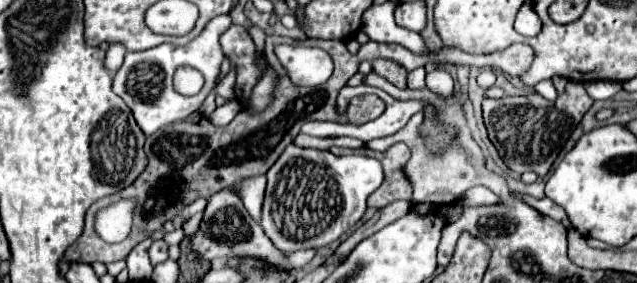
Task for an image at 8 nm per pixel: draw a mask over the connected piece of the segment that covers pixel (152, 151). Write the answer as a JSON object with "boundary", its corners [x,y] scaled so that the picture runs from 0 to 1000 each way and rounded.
{"boundary":[[[422,124],[416,152],[416,187],[422,208],[422,230],[438,258],[438,300],[432,314],[432,357],[419,378],[416,399],[394,406],[388,392],[378,392],[359,442],[353,449],[338,449],[325,413],[319,413],[312,392],[306,392],[297,420],[268,435],[256,456],[250,456],[243,477],[231,484],[228,505],[228,541],[234,555],[231,597],[193,675],[187,675],[190,703],[206,703],[212,710],[212,746],[209,746],[209,802],[206,830],[190,852],[190,859],[162,859],[155,830],[149,830],[149,760],[159,746],[152,717],[137,746],[133,767],[133,816],[130,830],[102,887],[102,922],[130,922],[130,929],[177,929],[187,915],[199,915],[206,880],[237,837],[243,816],[253,816],[259,781],[275,774],[284,739],[297,717],[303,717],[312,696],[331,696],[338,675],[363,661],[381,633],[413,618],[416,604],[425,597],[425,583],[438,562],[444,527],[460,505],[466,484],[473,442],[485,420],[501,420],[501,428],[538,428],[538,435],[576,435],[582,420],[592,420],[604,392],[604,364],[592,336],[570,336],[570,343],[554,343],[542,399],[529,392],[529,336],[535,307],[560,258],[560,237],[567,216],[586,216],[586,208],[617,208],[630,223],[639,244],[655,244],[664,223],[670,223],[667,201],[655,201],[642,187],[636,166],[620,159],[620,152],[592,152],[579,145],[567,159],[560,194],[551,194],[542,166],[538,145],[504,145],[495,138],[495,166],[501,173],[516,173],[516,194],[526,223],[526,251],[516,272],[513,293],[501,307],[469,307],[454,286],[451,251],[441,237],[432,166],[441,152],[466,152],[454,131],[438,131],[438,124]]]}

